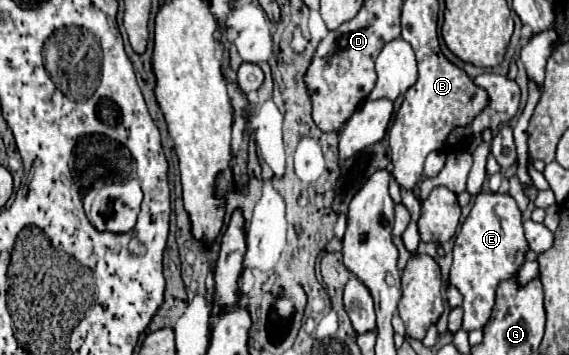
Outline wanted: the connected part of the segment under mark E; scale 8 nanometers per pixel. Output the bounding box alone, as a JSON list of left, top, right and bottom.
[450,190,530,332]

